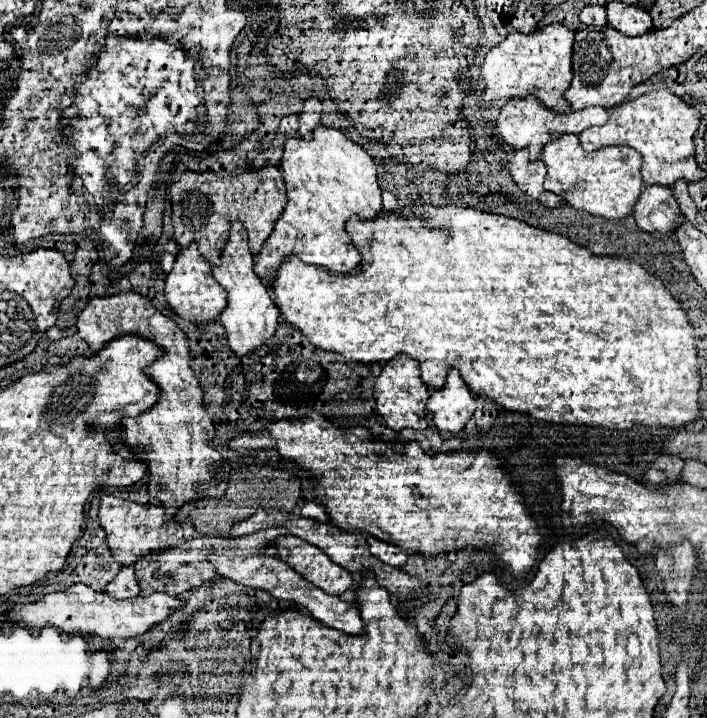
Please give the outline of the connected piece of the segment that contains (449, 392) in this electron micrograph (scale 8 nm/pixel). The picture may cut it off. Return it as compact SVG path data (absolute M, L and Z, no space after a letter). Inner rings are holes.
M450 368L446 382L442 388L434 388L426 408L432 414L432 422L438 430L446 432L458 432L466 426L468 418L476 410L474 396L470 394L470 388L462 380L460 372Z

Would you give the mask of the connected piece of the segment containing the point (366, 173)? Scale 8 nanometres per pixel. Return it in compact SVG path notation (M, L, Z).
M318 124L312 132L310 140L300 138L300 136L286 138L280 168L284 174L286 190L288 190L288 202L286 202L280 218L276 220L272 234L266 238L262 250L254 258L256 274L260 274L262 278L268 278L266 284L270 284L270 278L274 278L284 256L290 256L290 254L296 254L302 262L324 266L332 272L354 270L362 260L344 230L344 222L354 214L360 218L372 218L378 212L382 212L382 196L380 196L378 182L376 182L374 160L358 144L350 142L340 130L332 130L330 126Z

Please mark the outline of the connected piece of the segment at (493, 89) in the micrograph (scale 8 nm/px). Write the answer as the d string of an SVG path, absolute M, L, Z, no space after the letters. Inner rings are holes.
M548 24L532 34L510 32L506 40L494 46L484 62L482 62L482 78L486 82L484 100L498 98L522 98L528 94L538 96L538 100L558 112L568 112L568 100L564 98L564 90L568 82L572 82L572 44L574 30L564 24Z

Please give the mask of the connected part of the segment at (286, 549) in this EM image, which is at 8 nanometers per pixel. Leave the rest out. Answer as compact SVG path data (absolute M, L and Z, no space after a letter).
M280 536L276 540L276 548L278 556L282 552L282 560L288 562L294 570L298 570L298 574L334 596L346 592L352 586L352 574L340 564L332 562L324 552L320 552L320 548L296 546L294 542L300 542L300 538Z

